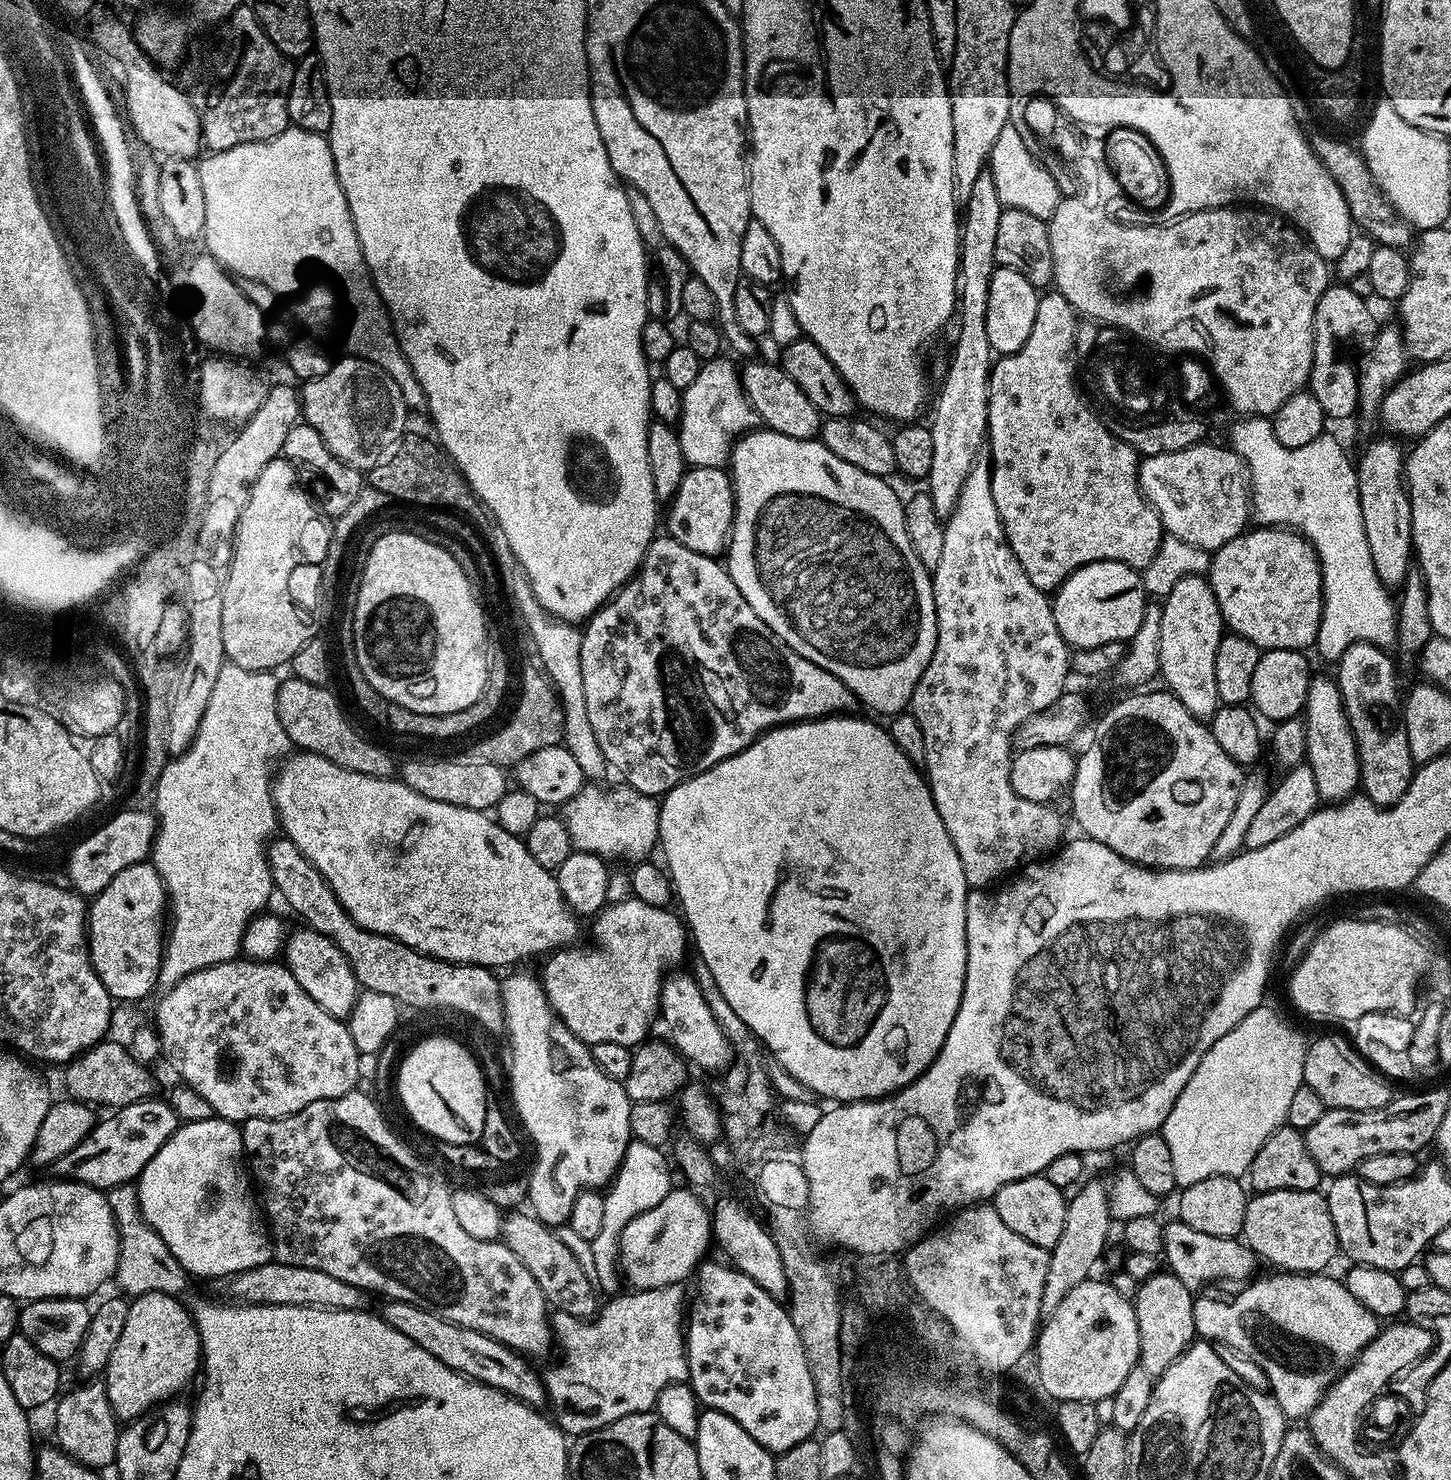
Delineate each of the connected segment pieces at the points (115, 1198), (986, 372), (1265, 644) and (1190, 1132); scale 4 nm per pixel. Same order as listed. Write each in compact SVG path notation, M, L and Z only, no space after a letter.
M121 1184L120 1187L111 1189L107 1198L120 1235L120 1253L114 1284L121 1289L117 1289L132 1298L144 1296L148 1292L166 1292L170 1296L179 1297L180 1292L187 1290L190 1277L178 1258L170 1254L166 1242L162 1242L162 1238L158 1238L155 1230L145 1222L144 1215L140 1213L135 1187L132 1184Z
M991 171L978 174L970 190L970 198L962 204L960 267L956 278L960 325L956 328L956 345L952 348L948 374L930 419L934 458L930 461L930 474L926 477L926 491L941 518L948 517L954 510L958 494L962 494L962 482L966 482L966 474L970 474L976 457L981 455L988 431L988 379L992 373L994 353L986 334L986 306L990 302L990 278L998 267L994 245L998 243L998 221L1004 209Z
M1256 526L1217 548L1211 553L1210 560L1212 565L1206 571L1206 579L1212 585L1229 633L1246 638L1262 650L1308 650L1315 645L1324 605L1324 583L1320 573L1320 559L1312 543L1303 534L1283 526Z
M1267 1006L1254 1009L1230 1030L1230 1034L1219 1038L1206 1050L1202 1062L1198 1062L1198 1070L1190 1074L1190 1082L1186 1082L1182 1094L1178 1094L1178 1102L1174 1102L1162 1129L1166 1146L1170 1146L1177 1185L1187 1186L1211 1176L1240 1178L1247 1173L1254 1162L1254 1154L1262 1150L1262 1142L1286 1121L1294 1090L1304 1083L1305 1051L1306 1040Z

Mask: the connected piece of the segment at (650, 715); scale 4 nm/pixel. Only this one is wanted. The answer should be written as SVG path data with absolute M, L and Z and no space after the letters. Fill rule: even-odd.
M660 534L653 539L652 545L646 550L639 572L642 573L640 586L652 588L652 592L656 590L664 604L672 604L670 608L666 608L672 612L672 616L670 614L632 616L632 648L630 648L630 644L626 644L622 640L622 636L620 636L622 632L616 632L616 630L622 624L620 618L626 616L622 612L632 610L630 602L638 600L638 586L632 588L625 584L607 604L603 604L598 612L588 617L583 625L581 638L583 689L586 692L586 707L590 725L593 727L598 746L601 747L602 754L605 755L608 764L615 770L617 768L624 775L623 783L627 787L633 788L635 792L641 792L642 795L653 798L663 797L664 793L670 791L674 786L678 786L682 781L694 778L708 768L713 768L718 762L738 754L743 748L748 748L759 736L763 736L765 732L773 728L794 724L801 720L819 720L833 714L844 714L855 709L852 707L857 707L856 695L842 681L834 678L834 674L830 674L830 670L822 670L822 666L802 658L784 639L778 634L774 634L774 630L770 630L770 626L766 626L766 622L762 622L762 618L758 618L758 614L754 614L754 610L750 610L750 602L746 602L746 598L742 598L738 586L734 586L734 582L730 578L727 567L719 559L706 554L698 554L698 550L690 550L690 546L682 546L682 542L678 542L672 536ZM618 598L622 598L622 602L618 606L620 612L618 612L618 620L616 620L616 604L614 602L618 602ZM616 743L620 743L620 748L624 752L616 752Z

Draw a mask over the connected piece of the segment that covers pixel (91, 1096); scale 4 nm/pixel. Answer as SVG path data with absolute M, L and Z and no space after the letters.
M105 1038L80 1056L63 1065L64 1088L69 1097L89 1106L105 1104L105 1109L125 1108L139 1100L151 1100L157 1095L156 1080L147 1063L137 1060L127 1047L113 1038Z

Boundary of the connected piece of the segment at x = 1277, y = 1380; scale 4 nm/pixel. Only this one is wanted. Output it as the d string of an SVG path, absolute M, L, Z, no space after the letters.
M1280 1270L1272 1275L1276 1276L1261 1275L1251 1281L1250 1287L1256 1292L1251 1292L1248 1286L1241 1287L1244 1289L1237 1294L1233 1304L1228 1300L1215 1300L1212 1296L1197 1295L1192 1302L1194 1326L1197 1337L1215 1342L1217 1345L1229 1344L1230 1347L1237 1348L1246 1359L1253 1360L1264 1371L1270 1395L1276 1399L1285 1417L1289 1421L1300 1422L1311 1416L1328 1387L1353 1367L1364 1347L1380 1333L1382 1324L1370 1310L1357 1307L1355 1303L1348 1302L1345 1308L1331 1308L1330 1305L1323 1304L1318 1297L1307 1296L1304 1293L1336 1292L1339 1288L1341 1291L1341 1281L1339 1284L1334 1277L1328 1276L1329 1274L1293 1274Z

